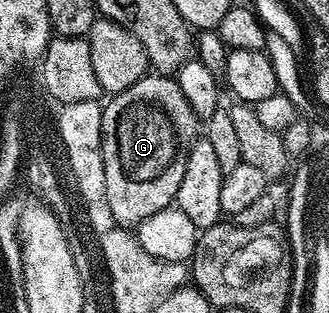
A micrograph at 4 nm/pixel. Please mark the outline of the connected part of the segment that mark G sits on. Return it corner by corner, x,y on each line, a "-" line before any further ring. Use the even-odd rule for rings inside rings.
146,75
140,77
122,93
110,96
102,108
101,150
103,167
107,175
107,191
104,204
109,205
109,213
121,227
136,227
143,219
155,215
155,211
170,208
176,202
179,183
187,171
189,147
199,137
199,118
187,103
179,83
169,75

